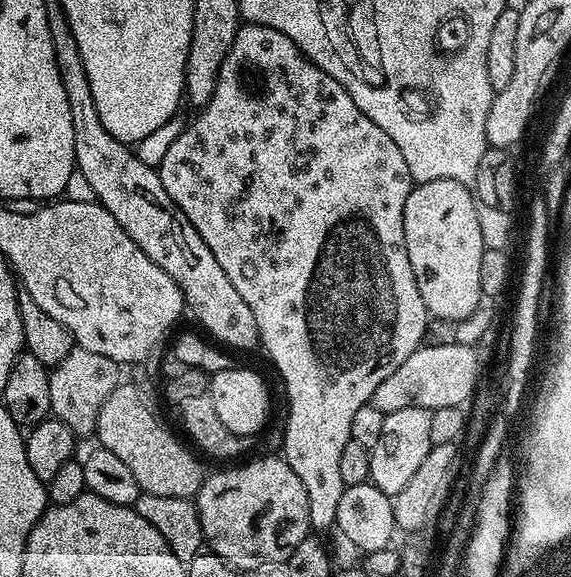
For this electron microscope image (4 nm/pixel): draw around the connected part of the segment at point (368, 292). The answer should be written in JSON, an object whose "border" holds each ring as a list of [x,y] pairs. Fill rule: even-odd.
{"border":[[[242,23],[235,34],[235,42],[219,70],[219,78],[215,82],[215,90],[205,107],[196,113],[197,117],[170,142],[161,156],[159,171],[163,190],[171,194],[175,206],[187,214],[191,226],[199,230],[199,238],[207,242],[211,254],[215,254],[215,262],[223,266],[223,274],[231,278],[231,286],[239,290],[243,302],[251,306],[251,314],[255,314],[255,322],[261,328],[260,347],[265,347],[267,355],[273,359],[281,380],[285,383],[285,392],[289,395],[289,421],[285,424],[285,452],[283,459],[299,474],[299,482],[303,482],[303,490],[307,490],[309,503],[309,523],[314,529],[333,528],[337,523],[336,510],[339,500],[346,488],[342,476],[339,475],[339,457],[343,454],[343,446],[347,446],[351,434],[351,417],[359,406],[370,403],[375,394],[375,386],[387,378],[387,374],[399,370],[416,348],[422,347],[425,339],[425,328],[431,319],[425,309],[423,298],[419,294],[419,286],[415,282],[415,274],[411,270],[411,258],[407,258],[405,235],[403,234],[403,210],[407,206],[409,193],[415,187],[411,178],[411,170],[407,170],[407,162],[399,151],[399,146],[391,142],[388,134],[383,134],[367,114],[355,106],[351,94],[331,74],[327,74],[319,66],[315,66],[287,38],[287,34],[279,34],[271,26]],[[241,72],[258,72],[261,85],[257,92],[249,92],[245,85],[245,76]]]}

